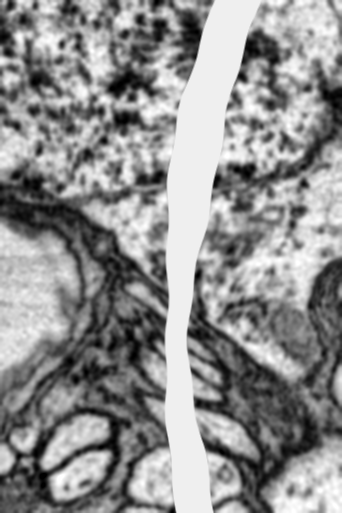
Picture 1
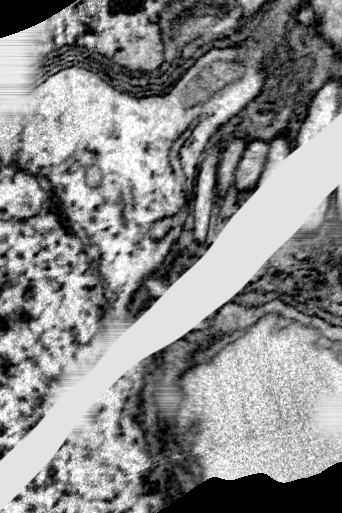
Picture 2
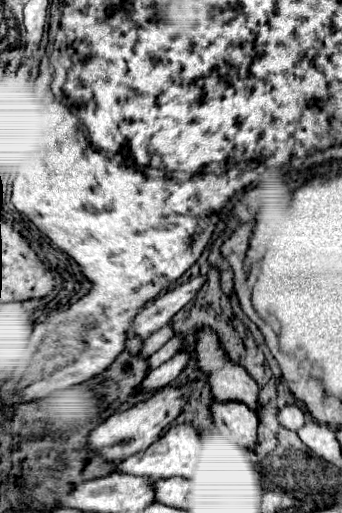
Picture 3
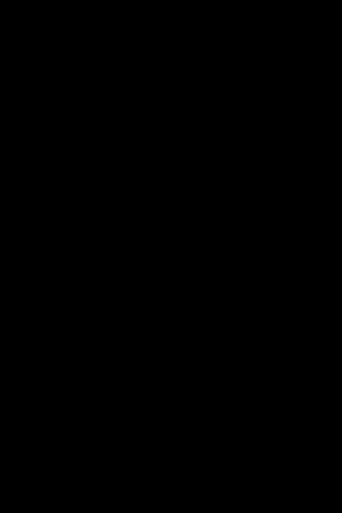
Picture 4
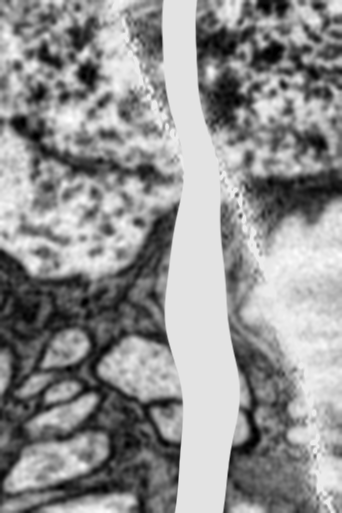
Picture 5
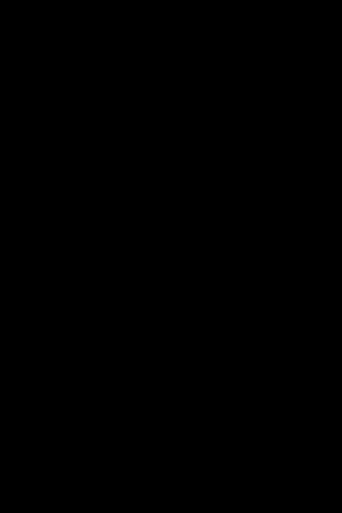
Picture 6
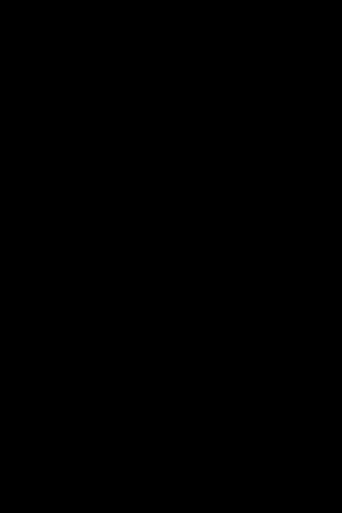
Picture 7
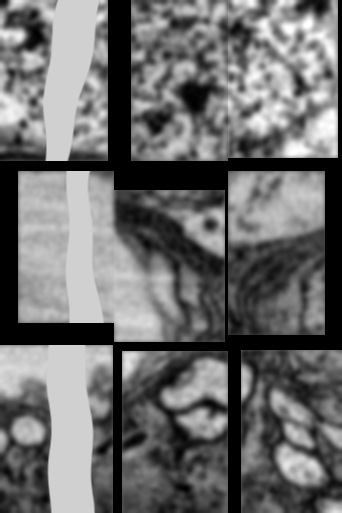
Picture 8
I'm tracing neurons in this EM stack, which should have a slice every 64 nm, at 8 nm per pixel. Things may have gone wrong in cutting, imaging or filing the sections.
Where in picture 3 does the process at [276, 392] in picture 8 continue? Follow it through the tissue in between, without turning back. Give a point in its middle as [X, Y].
[159, 314]

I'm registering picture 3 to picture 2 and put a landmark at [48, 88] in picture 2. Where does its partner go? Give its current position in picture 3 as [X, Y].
[23, 178]

